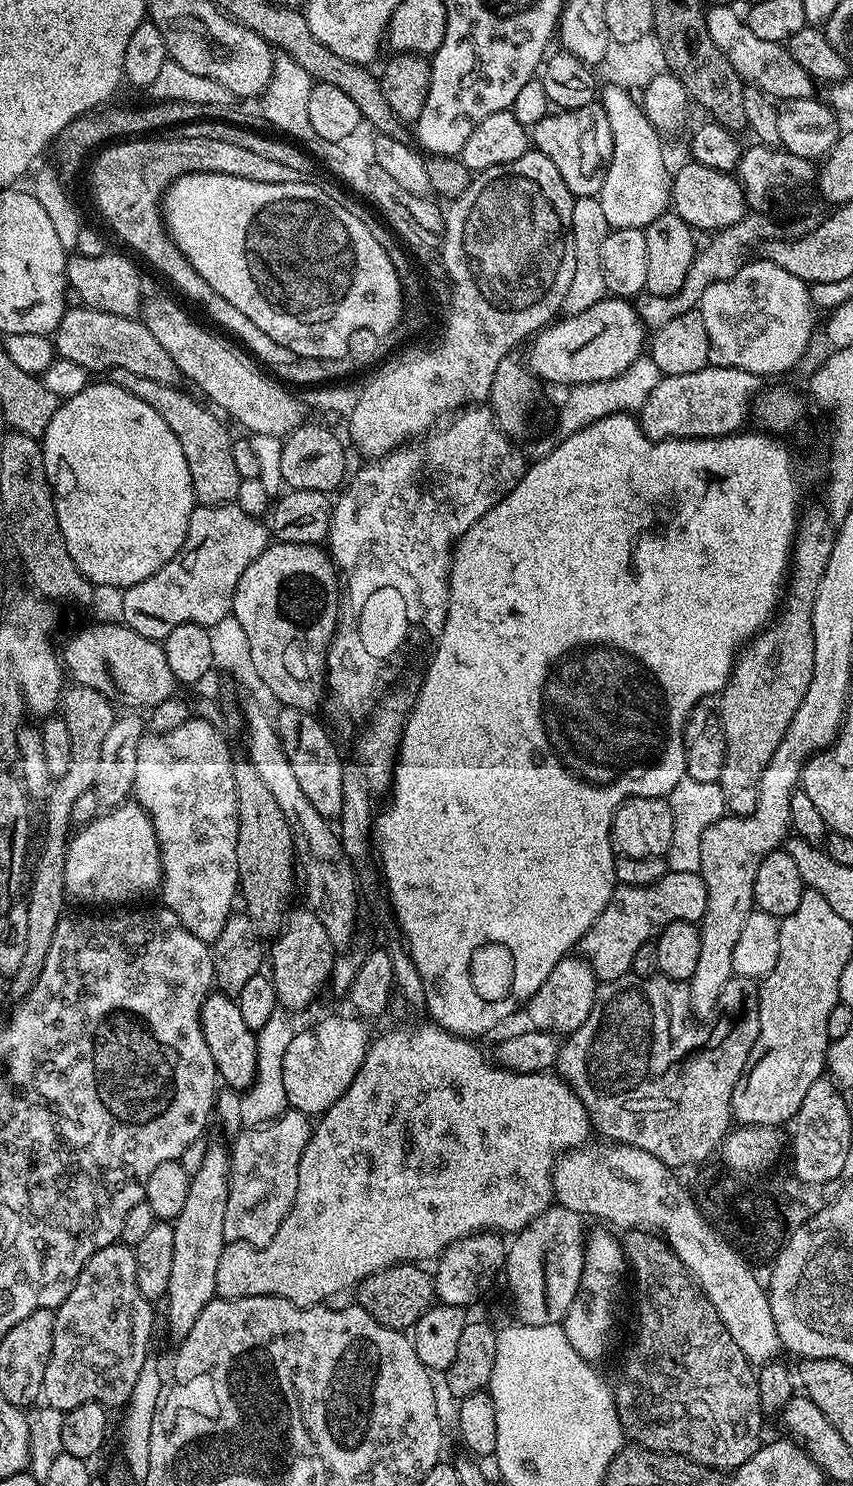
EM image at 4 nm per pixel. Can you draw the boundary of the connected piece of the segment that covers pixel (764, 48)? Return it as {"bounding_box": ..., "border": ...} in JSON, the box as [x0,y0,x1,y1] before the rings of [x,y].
{"bounding_box":[707,8,814,101],"border":[[[732,8],[707,9],[707,19],[710,37],[716,46],[726,54],[734,70],[741,79],[749,85],[761,88],[766,95],[777,101],[790,99],[810,99],[814,96],[814,81],[798,62],[788,52],[787,47],[781,42],[766,42],[766,38],[758,38],[754,30]]]}

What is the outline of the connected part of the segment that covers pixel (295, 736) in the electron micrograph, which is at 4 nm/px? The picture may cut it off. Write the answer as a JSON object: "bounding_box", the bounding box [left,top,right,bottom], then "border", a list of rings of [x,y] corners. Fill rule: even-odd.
{"bounding_box":[274,707,346,818],"border":[[[281,707],[279,711],[274,716],[276,732],[280,735],[286,758],[294,769],[294,775],[298,777],[306,798],[310,798],[318,814],[329,818],[339,817],[342,810],[342,778],[346,766],[344,762],[340,762],[340,754],[331,736],[324,729],[323,722],[312,712],[285,707]]]}

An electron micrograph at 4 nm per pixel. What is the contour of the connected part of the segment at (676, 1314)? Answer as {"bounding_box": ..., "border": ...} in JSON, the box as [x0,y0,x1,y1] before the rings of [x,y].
{"bounding_box":[614,1230,765,1470],"border":[[[628,1230],[623,1233],[622,1243],[627,1267],[630,1269],[631,1276],[633,1272],[632,1280],[636,1283],[636,1320],[640,1323],[636,1328],[636,1337],[633,1338],[632,1345],[629,1346],[628,1353],[625,1354],[624,1361],[620,1364],[620,1377],[617,1378],[616,1384],[614,1380],[616,1409],[625,1437],[633,1445],[640,1445],[654,1452],[671,1453],[679,1458],[696,1461],[707,1468],[735,1470],[742,1467],[760,1449],[762,1443],[760,1427],[764,1424],[765,1413],[760,1407],[760,1391],[754,1366],[742,1354],[742,1350],[738,1350],[738,1346],[732,1341],[730,1334],[725,1332],[712,1303],[704,1297],[704,1293],[700,1291],[696,1281],[682,1267],[679,1258],[672,1253],[672,1249],[659,1236],[650,1232]]]}

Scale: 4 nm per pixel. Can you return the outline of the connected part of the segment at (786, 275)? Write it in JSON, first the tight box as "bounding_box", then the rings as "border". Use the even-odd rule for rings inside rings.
{"bounding_box":[698,258,814,378],"border":[[[763,258],[749,259],[748,263],[742,266],[742,270],[738,270],[738,274],[734,274],[734,278],[714,282],[714,286],[709,286],[706,294],[702,294],[698,310],[702,314],[702,322],[706,322],[706,338],[710,342],[708,363],[713,368],[737,368],[738,370],[746,370],[750,374],[761,378],[776,376],[779,372],[790,371],[803,358],[804,351],[807,350],[808,343],[812,340],[812,312],[814,312],[814,305],[811,300],[809,285],[805,281],[794,278],[794,274],[790,274],[790,270],[782,270],[782,266]]]}

